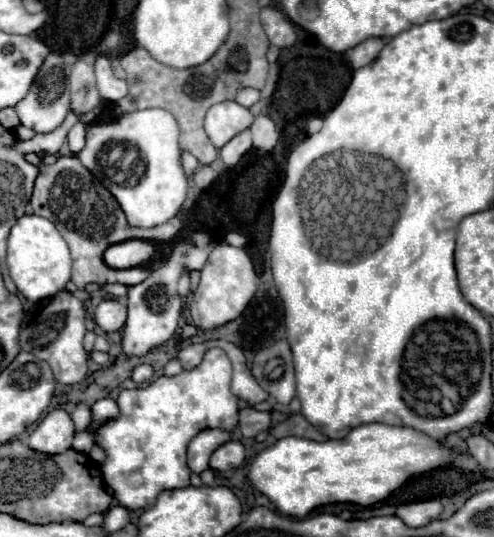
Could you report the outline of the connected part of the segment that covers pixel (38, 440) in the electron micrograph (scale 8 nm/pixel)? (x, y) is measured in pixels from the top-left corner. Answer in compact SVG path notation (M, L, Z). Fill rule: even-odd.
M51 410L29 436L27 444L43 454L61 454L71 448L75 426L65 410Z

